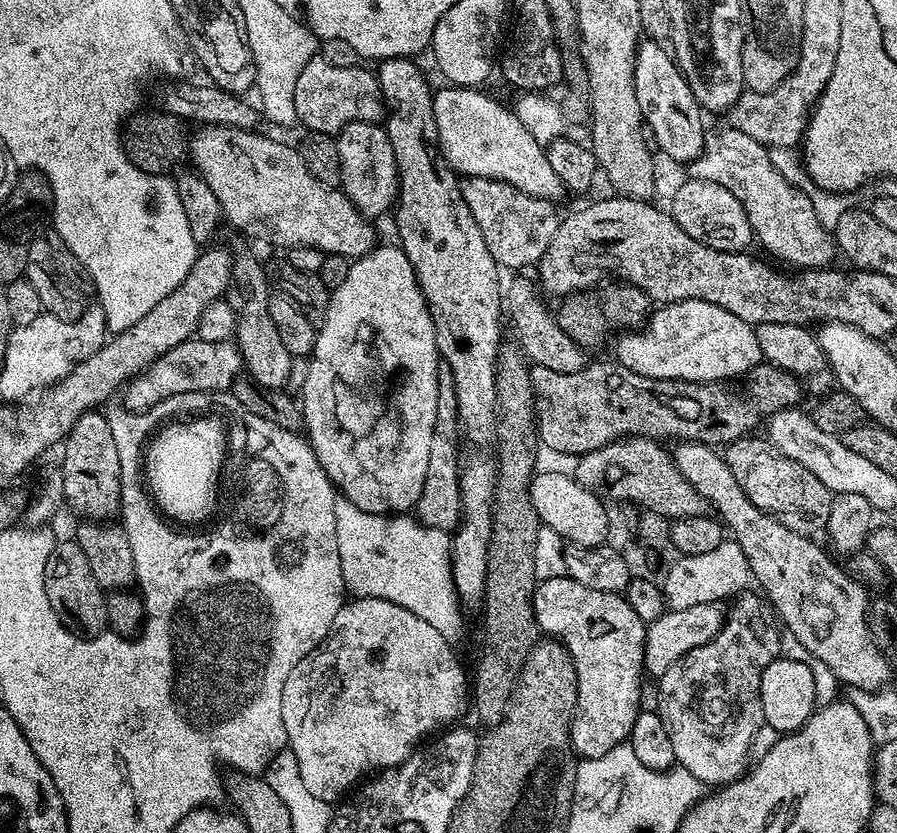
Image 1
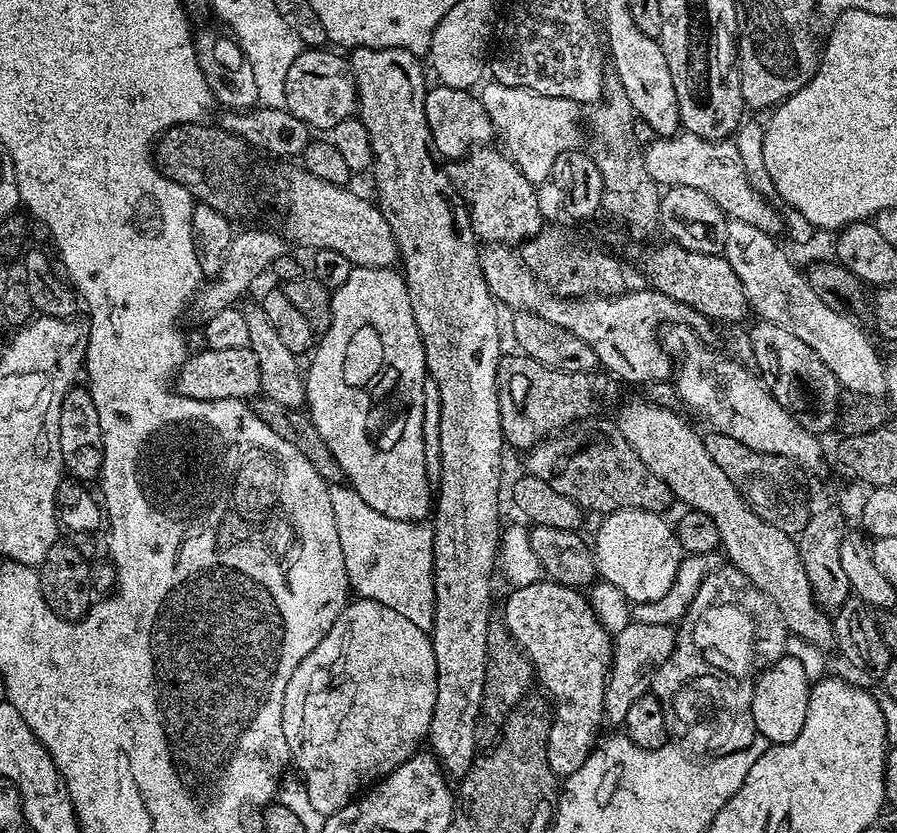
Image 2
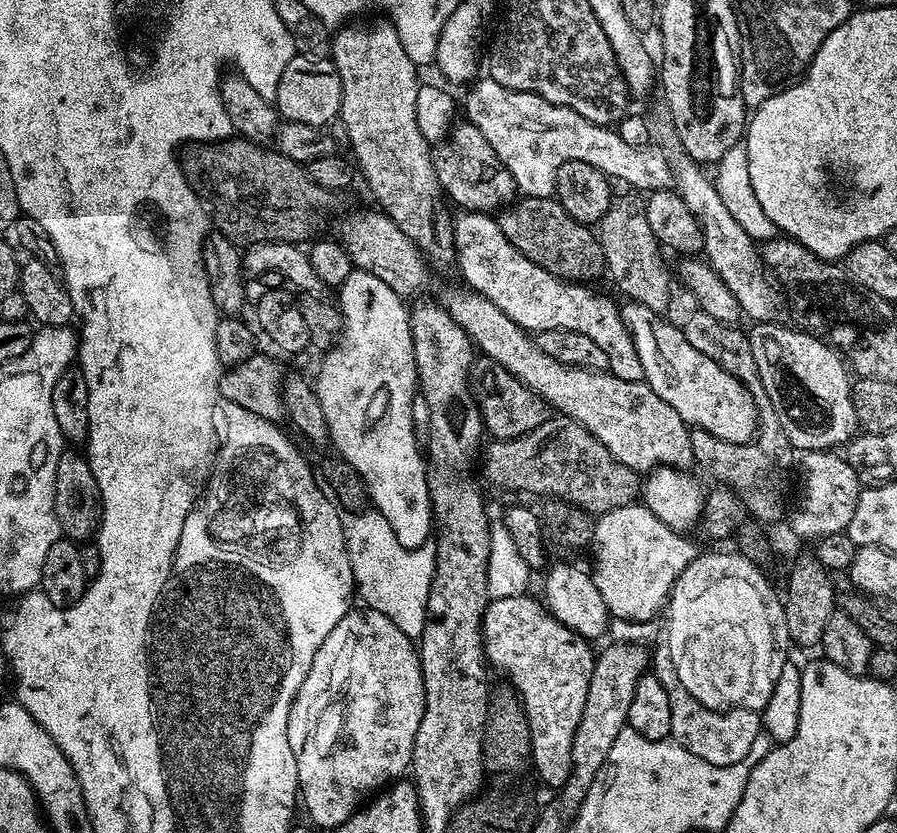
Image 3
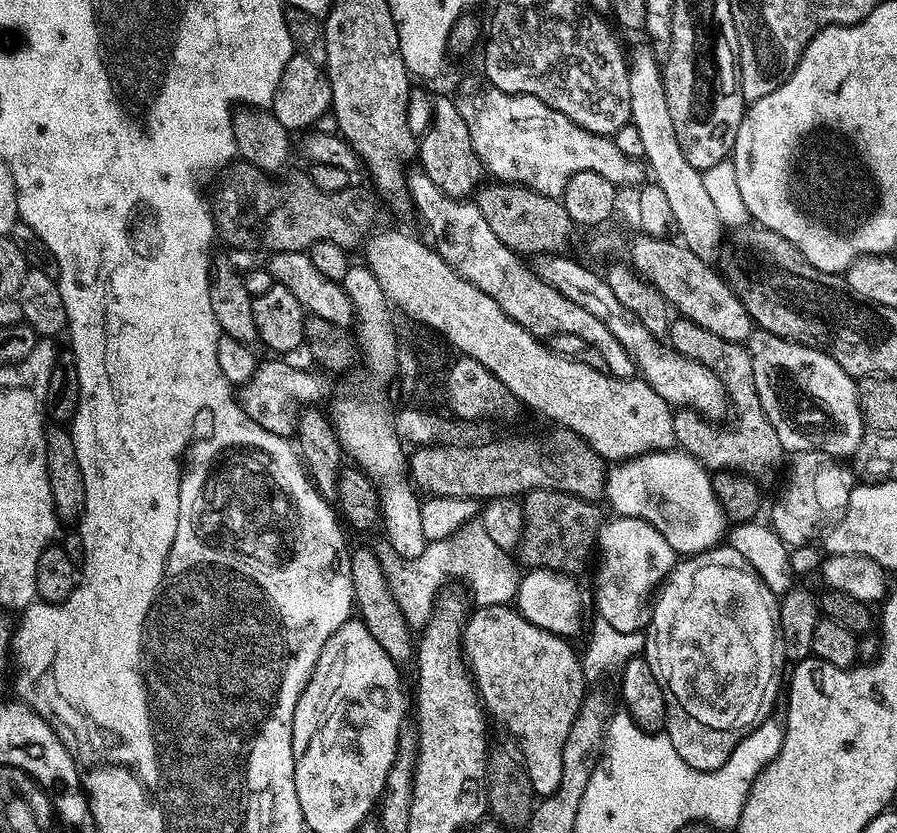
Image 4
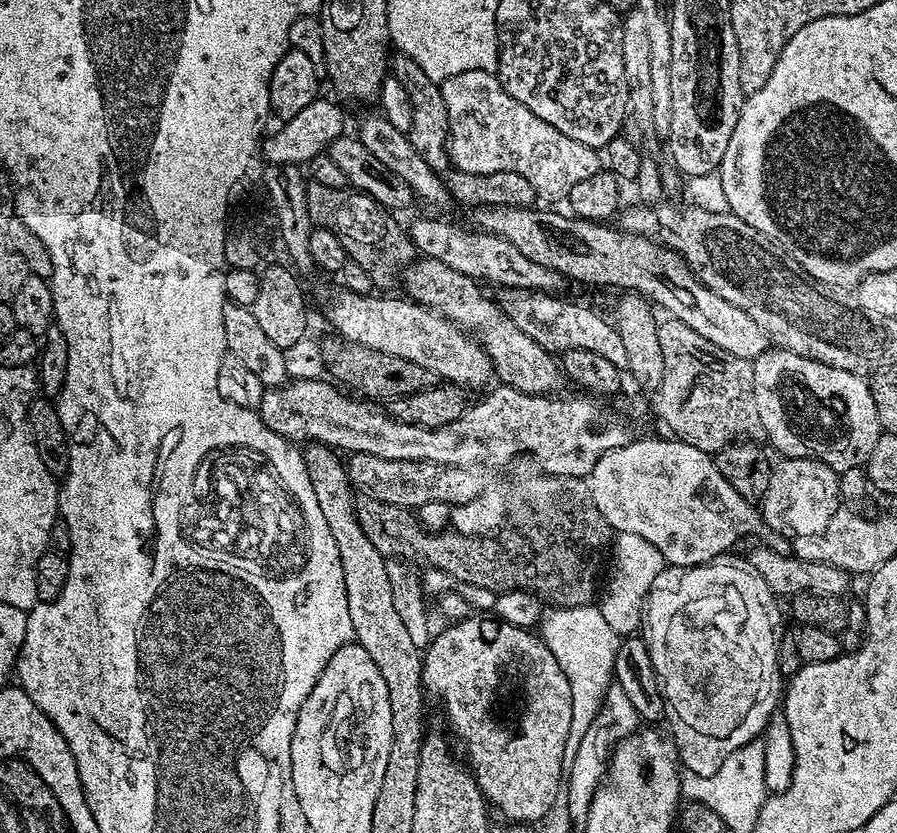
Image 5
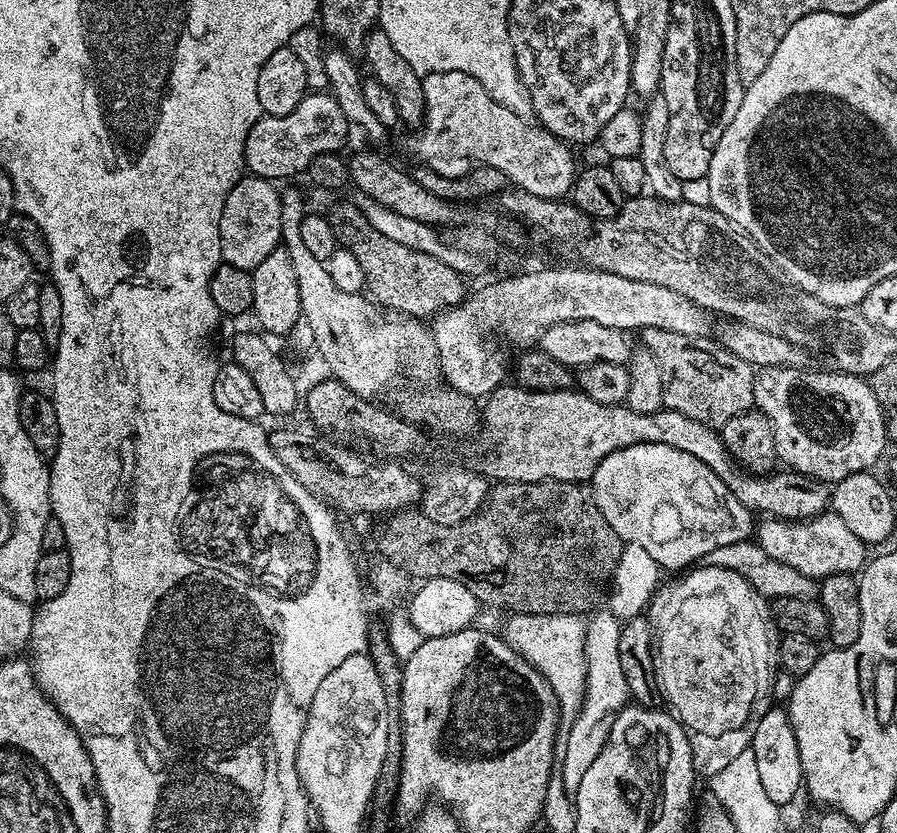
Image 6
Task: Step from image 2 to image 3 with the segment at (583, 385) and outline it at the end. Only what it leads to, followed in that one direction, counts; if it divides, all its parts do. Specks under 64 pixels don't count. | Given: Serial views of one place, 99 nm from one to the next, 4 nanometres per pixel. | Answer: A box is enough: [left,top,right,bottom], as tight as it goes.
[470,359,550,440]

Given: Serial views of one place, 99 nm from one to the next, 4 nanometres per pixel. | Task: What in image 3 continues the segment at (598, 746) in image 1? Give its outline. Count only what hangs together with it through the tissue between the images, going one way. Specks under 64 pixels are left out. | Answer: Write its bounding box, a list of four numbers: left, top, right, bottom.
[484,594,596,790]

